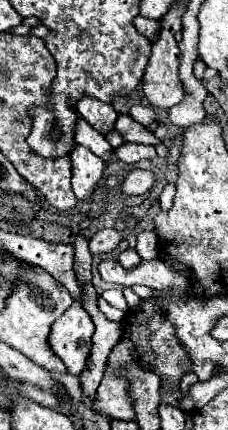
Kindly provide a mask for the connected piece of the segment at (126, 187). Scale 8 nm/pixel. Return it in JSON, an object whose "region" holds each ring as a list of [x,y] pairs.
{"region":[[[134,169],[128,173],[128,177],[122,183],[122,191],[126,195],[144,195],[148,191],[152,191],[158,183],[158,177],[154,171],[148,169]]]}

